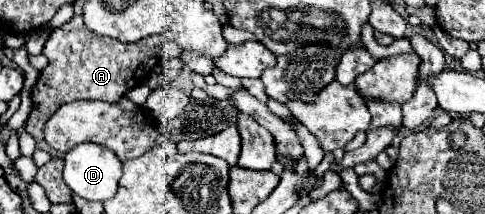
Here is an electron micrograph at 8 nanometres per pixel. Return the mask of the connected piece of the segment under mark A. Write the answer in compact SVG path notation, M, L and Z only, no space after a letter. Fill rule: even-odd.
M73 16L65 26L53 30L43 54L49 58L49 66L41 72L37 88L33 88L33 110L25 124L27 134L37 142L43 142L45 122L57 112L61 104L73 100L105 100L119 102L127 90L145 82L151 70L163 60L163 40L157 36L141 38L135 44L121 44L109 36L99 36L85 28L81 16Z

